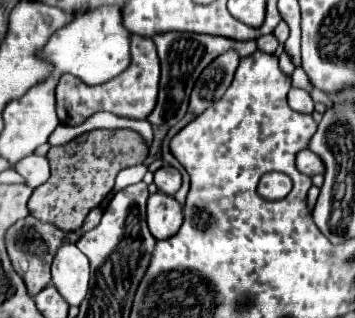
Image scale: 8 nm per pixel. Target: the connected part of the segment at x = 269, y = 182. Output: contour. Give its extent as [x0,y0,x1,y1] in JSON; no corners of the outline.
[258,172,292,200]

